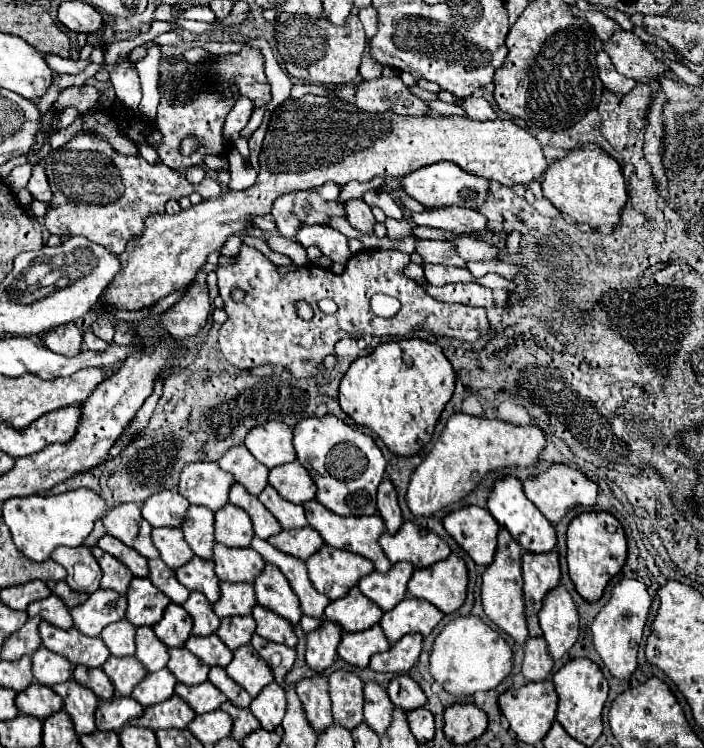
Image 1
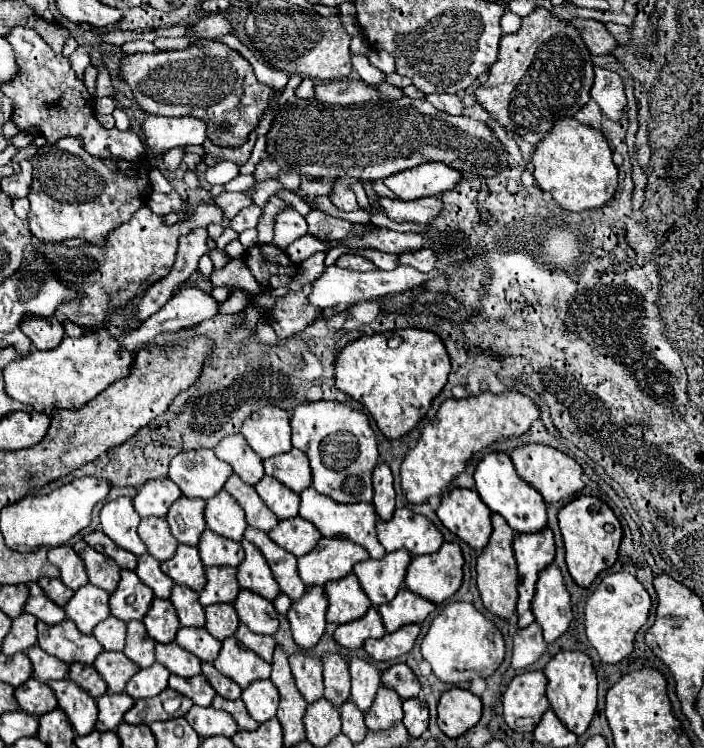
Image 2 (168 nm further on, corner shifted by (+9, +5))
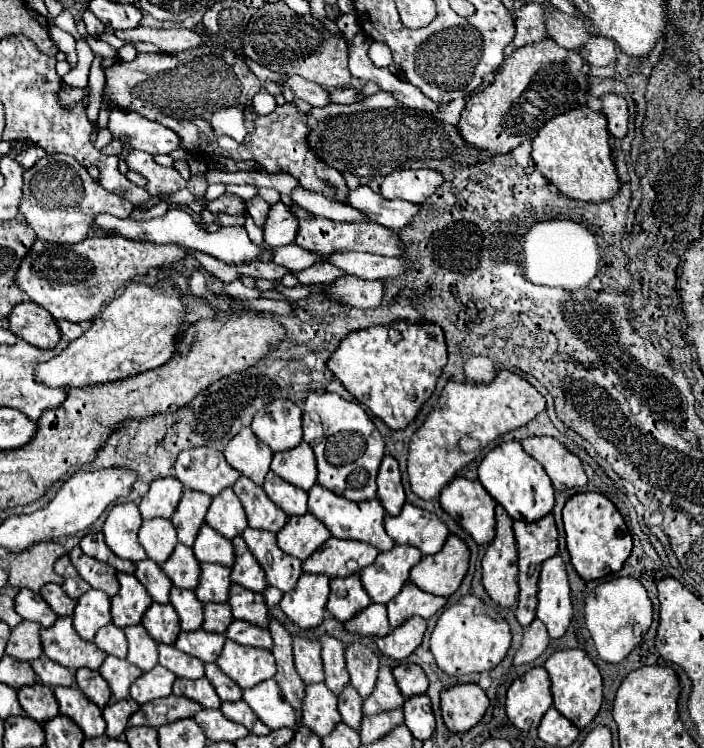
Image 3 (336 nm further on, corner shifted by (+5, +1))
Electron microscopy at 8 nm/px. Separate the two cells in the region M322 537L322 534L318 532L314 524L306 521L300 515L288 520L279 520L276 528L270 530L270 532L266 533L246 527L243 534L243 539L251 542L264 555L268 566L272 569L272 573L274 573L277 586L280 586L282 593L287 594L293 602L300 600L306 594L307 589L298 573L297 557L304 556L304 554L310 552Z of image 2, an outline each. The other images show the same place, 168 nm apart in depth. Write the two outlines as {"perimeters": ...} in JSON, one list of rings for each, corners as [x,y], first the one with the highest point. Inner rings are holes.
{"perimeters":[[[[300,515],[288,520],[279,520],[276,528],[267,533],[268,537],[280,548],[284,548],[297,557],[310,552],[318,540],[323,537],[314,524],[306,521]]],[[[246,527],[243,539],[251,542],[264,555],[282,593],[287,594],[293,602],[306,594],[307,586],[302,582],[297,569],[297,556],[280,548],[264,531]]]]}

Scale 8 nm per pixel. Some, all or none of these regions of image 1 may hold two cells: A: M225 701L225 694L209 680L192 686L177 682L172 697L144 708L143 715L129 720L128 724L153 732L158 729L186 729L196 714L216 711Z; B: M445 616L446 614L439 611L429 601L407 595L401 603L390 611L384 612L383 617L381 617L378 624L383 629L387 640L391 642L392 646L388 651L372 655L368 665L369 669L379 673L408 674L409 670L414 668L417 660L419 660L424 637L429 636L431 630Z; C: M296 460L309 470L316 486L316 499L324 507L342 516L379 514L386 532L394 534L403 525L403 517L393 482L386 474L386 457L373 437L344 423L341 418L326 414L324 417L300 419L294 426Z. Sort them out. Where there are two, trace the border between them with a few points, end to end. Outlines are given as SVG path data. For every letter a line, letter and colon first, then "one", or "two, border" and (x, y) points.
A: two, border (174, 694), (182, 698), (195, 714)
B: two, border (423, 637), (419, 633), (409, 632), (403, 634), (392, 644)
C: two, border (385, 477), (378, 485), (375, 497), (378, 513)

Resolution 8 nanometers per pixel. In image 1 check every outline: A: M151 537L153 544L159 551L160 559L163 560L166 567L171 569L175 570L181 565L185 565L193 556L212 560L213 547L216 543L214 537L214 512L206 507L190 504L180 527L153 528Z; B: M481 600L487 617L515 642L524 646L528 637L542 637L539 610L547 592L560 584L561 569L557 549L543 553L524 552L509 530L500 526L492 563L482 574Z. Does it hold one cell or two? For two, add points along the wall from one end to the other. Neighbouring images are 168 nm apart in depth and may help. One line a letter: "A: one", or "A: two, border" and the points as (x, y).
A: two, border (180, 527), (181, 534), (194, 555)
B: two, border (524, 552), (521, 556), (522, 591), (524, 615), (530, 636)

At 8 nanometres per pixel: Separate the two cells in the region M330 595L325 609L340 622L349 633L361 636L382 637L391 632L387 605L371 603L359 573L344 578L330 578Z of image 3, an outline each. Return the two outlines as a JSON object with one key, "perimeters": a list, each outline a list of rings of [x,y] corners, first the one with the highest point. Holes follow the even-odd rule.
{"perimeters":[[[[359,573],[344,578],[330,578],[330,595],[325,609],[340,622],[348,622],[355,614],[360,613],[371,604]]],[[[371,603],[360,613],[355,614],[344,623],[349,633],[358,633],[361,636],[382,637],[391,632],[387,616],[387,605]]]]}

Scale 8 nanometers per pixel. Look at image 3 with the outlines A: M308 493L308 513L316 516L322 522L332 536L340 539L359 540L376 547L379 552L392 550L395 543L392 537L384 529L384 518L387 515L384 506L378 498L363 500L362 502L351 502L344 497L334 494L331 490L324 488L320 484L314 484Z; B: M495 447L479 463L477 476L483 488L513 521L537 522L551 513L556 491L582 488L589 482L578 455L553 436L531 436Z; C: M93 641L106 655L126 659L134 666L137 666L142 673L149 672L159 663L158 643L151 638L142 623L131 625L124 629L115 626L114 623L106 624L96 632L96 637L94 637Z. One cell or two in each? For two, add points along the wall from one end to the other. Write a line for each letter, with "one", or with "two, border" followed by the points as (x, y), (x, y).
A: one
B: two, border (521, 441), (520, 445), (543, 468), (555, 491)
C: two, border (124, 629), (126, 638), (125, 658)

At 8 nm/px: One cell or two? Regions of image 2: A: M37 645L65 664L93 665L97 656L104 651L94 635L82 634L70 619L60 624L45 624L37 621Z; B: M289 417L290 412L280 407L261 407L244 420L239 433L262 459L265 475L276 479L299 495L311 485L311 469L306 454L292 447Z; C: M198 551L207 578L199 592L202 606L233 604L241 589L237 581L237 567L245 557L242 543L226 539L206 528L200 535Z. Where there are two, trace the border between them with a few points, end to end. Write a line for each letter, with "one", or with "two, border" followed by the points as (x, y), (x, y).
A: one
B: two, border (293, 447), (283, 453), (267, 457), (263, 461)
C: two, border (236, 567), (231, 565), (211, 565), (205, 568)

